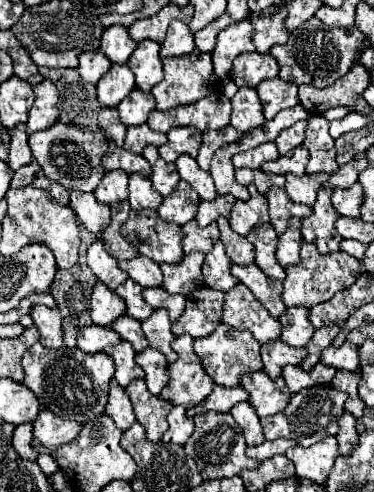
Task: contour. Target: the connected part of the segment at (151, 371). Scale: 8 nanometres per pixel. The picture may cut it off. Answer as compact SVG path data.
M146 348L144 352L136 354L136 362L138 366L142 366L142 370L146 372L144 376L144 382L148 386L148 390L152 394L158 394L166 382L168 382L168 374L166 374L166 364L168 360L158 354L158 350L152 350L152 348Z

